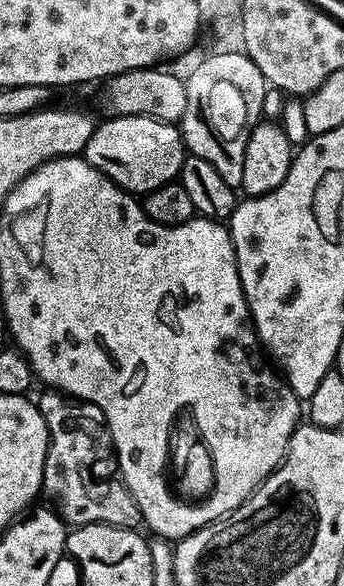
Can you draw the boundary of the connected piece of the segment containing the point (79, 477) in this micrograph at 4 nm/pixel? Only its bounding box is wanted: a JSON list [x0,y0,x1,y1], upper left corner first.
[37,393,142,528]

